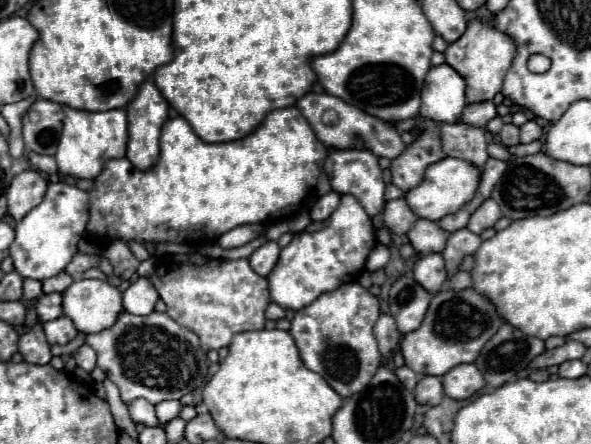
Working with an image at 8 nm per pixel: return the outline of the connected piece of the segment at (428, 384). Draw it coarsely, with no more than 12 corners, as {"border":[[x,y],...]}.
{"border":[[422,376],[414,388],[418,404],[442,402],[442,380]]}

